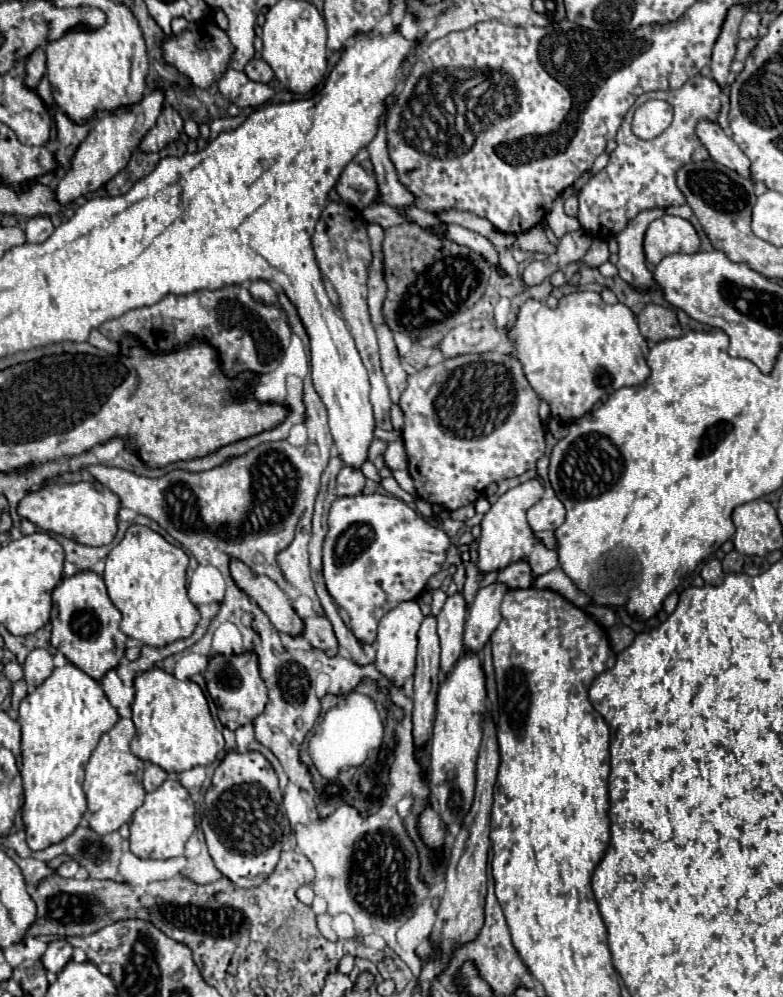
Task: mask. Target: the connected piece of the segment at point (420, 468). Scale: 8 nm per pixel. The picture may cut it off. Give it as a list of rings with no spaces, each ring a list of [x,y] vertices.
[[[502,350],[456,356],[438,366],[410,374],[398,406],[404,412],[402,442],[408,454],[408,472],[414,480],[416,492],[422,500],[450,512],[472,504],[490,482],[498,484],[536,468],[536,460],[546,450],[544,428],[538,416],[540,400],[530,388],[522,364]]]

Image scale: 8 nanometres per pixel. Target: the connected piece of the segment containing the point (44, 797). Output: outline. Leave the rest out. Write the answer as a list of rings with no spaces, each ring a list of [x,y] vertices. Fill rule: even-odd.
[[[74,664],[56,668],[32,694],[20,702],[18,722],[22,726],[22,782],[24,782],[24,806],[22,818],[28,834],[28,846],[32,850],[44,850],[70,836],[86,812],[86,794],[82,790],[84,768],[100,742],[100,736],[108,732],[120,720],[118,710],[106,698],[98,680],[90,678]]]

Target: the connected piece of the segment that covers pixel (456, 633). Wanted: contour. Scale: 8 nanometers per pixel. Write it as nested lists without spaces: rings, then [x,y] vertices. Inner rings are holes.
[[[456,592],[454,596],[448,596],[442,612],[438,614],[442,672],[448,672],[464,652],[464,616],[466,616],[464,596],[460,592]]]

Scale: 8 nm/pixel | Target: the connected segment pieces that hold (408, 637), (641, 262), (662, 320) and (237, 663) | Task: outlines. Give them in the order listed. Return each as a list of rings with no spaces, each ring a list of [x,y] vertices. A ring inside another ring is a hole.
[[[416,600],[400,602],[392,608],[378,624],[378,638],[376,638],[376,668],[388,676],[394,684],[404,684],[404,680],[416,668],[416,632],[424,620],[424,614],[418,608]]]
[[[662,208],[644,210],[636,218],[632,218],[632,222],[628,222],[628,226],[620,234],[616,234],[616,242],[620,248],[618,250],[618,264],[616,264],[618,276],[636,288],[654,286],[652,270],[648,268],[646,258],[644,258],[642,240],[644,240],[644,232],[646,232],[648,224],[652,220],[660,218],[662,214],[664,214]]]
[[[656,304],[644,306],[644,310],[638,314],[638,326],[648,342],[660,342],[666,338],[682,336],[682,328],[676,320],[674,310]]]
[[[244,652],[238,656],[214,656],[208,662],[208,668],[204,672],[206,678],[206,688],[210,696],[216,702],[218,708],[218,718],[228,730],[236,730],[244,724],[254,722],[256,716],[264,712],[266,700],[268,700],[268,690],[264,680],[260,678],[258,670],[258,658],[254,652]]]

